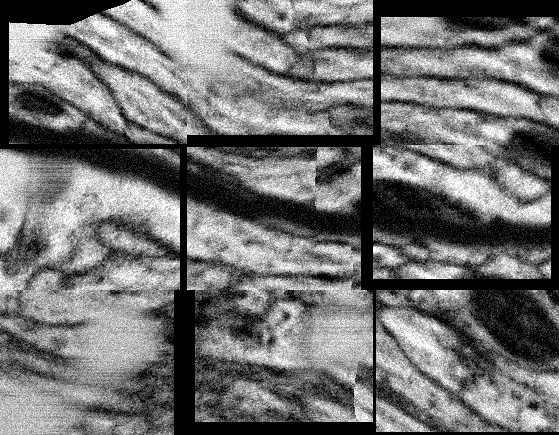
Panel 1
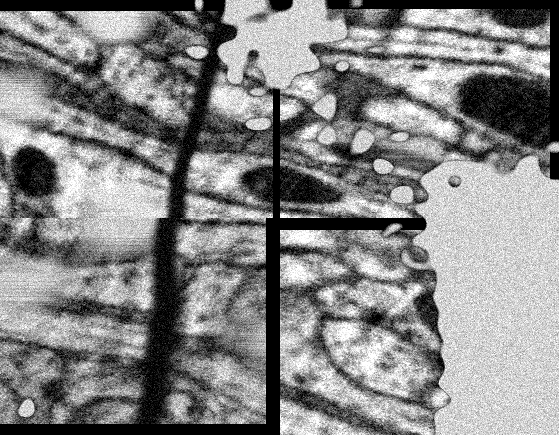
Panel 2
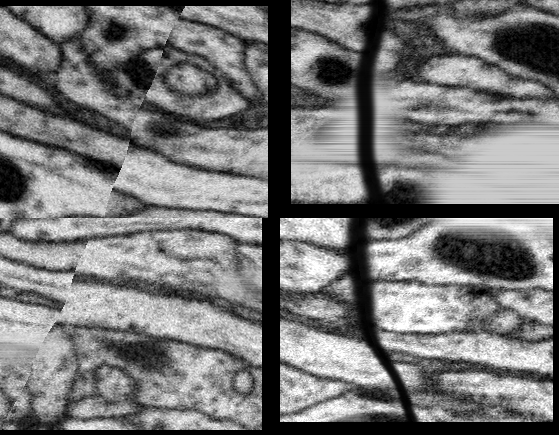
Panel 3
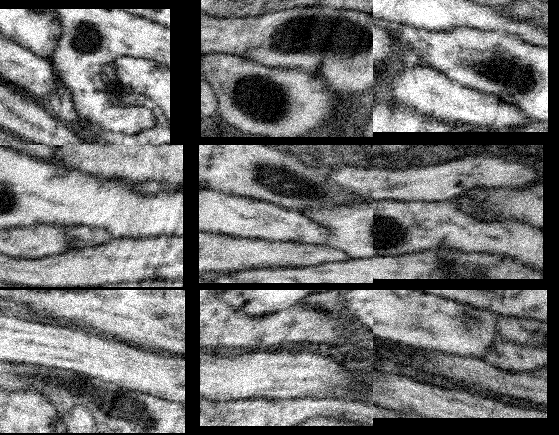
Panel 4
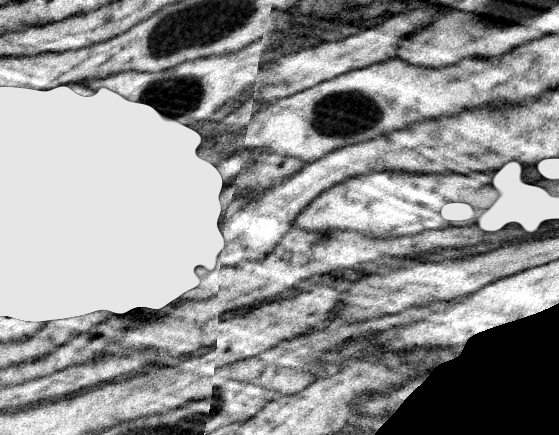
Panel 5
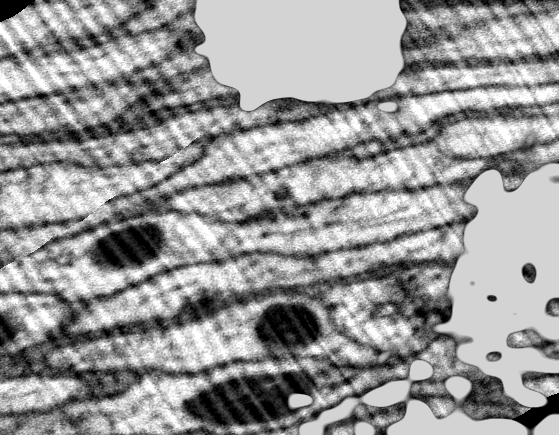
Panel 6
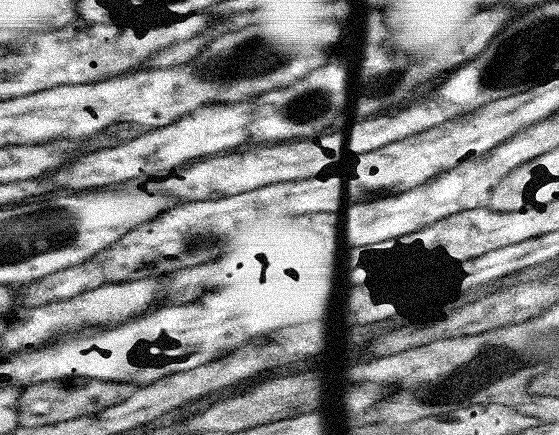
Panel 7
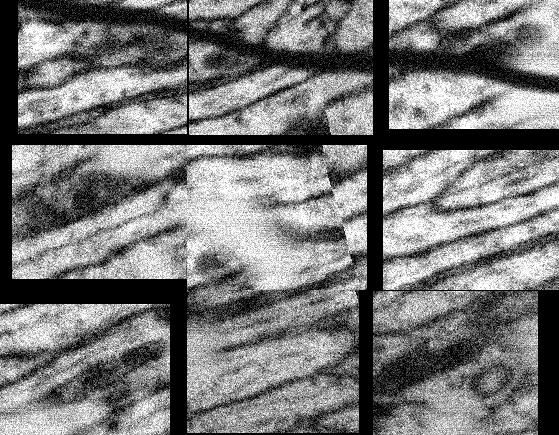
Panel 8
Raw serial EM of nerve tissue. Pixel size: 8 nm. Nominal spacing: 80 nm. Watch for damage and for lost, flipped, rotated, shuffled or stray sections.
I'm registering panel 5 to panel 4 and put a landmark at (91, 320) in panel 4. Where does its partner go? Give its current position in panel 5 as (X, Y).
(118, 364)

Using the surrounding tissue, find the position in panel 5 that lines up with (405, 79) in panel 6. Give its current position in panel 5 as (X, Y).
(91, 377)

